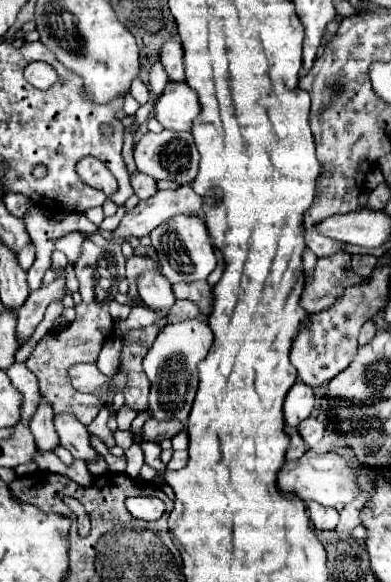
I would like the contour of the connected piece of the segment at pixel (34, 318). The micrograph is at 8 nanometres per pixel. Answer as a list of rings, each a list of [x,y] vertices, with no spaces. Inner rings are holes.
[[[56,278],[52,284],[30,292],[30,296],[24,302],[24,306],[18,310],[18,326],[16,326],[18,348],[32,338],[36,326],[44,318],[44,312],[46,312],[48,304],[54,298],[62,298],[64,296],[64,288],[66,288],[66,278]]]

